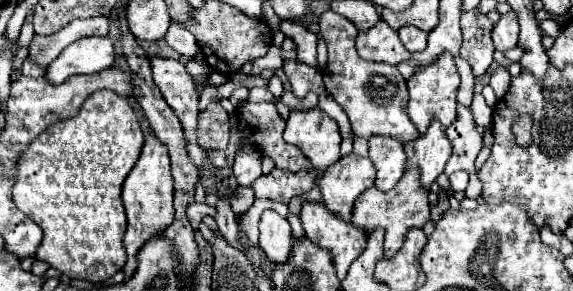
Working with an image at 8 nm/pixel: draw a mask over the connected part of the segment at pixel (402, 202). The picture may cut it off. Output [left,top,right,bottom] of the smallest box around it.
[351,169,429,259]

